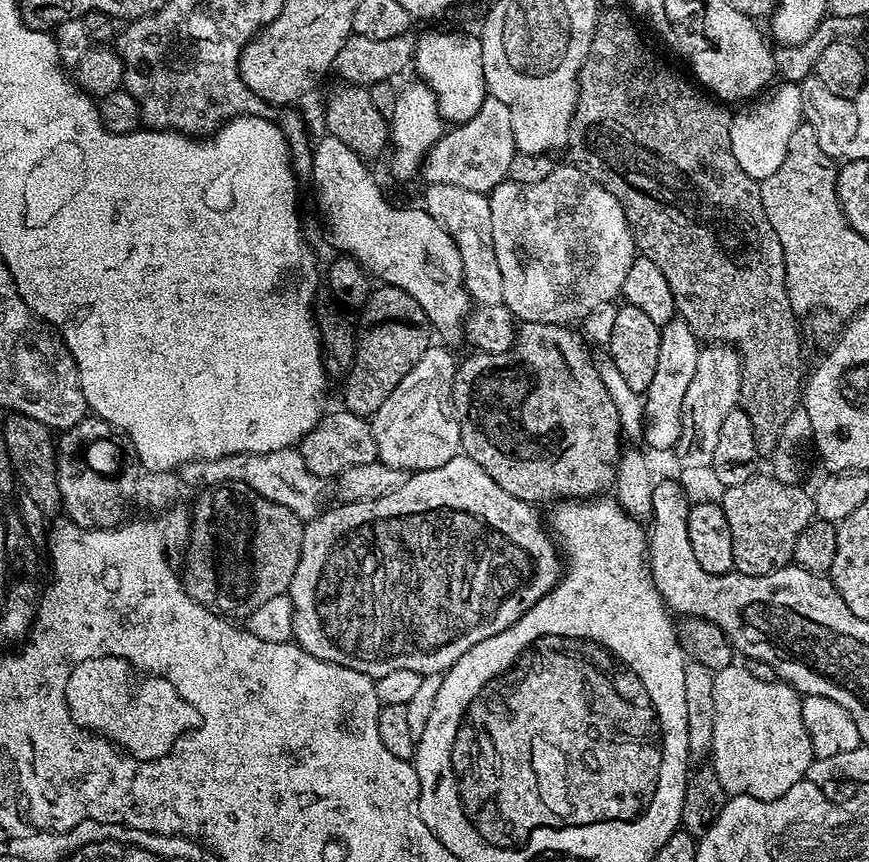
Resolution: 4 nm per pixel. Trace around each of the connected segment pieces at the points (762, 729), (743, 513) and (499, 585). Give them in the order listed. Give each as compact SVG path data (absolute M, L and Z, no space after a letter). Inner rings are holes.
M744 666L723 668L721 672L713 675L712 681L714 682L714 742L712 743L710 766L718 774L718 782L722 782L725 793L732 796L749 796L759 800L777 800L779 796L786 794L786 790L790 790L790 786L794 786L799 780L807 777L808 767L814 759L810 736L807 734L806 726L802 722L801 693L783 682L761 682L761 680L748 673Z
M757 474L738 486L723 489L726 522L730 522L730 538L734 538L735 571L747 576L765 576L792 564L798 534L817 519L813 493L802 489L783 484L771 474Z
M463 454L450 458L446 466L411 473L408 481L398 486L398 490L382 498L353 504L340 502L337 505L337 508L332 508L329 512L328 509L321 511L315 520L309 520L304 525L298 570L294 570L292 585L286 593L294 606L292 634L295 643L314 654L314 658L358 670L373 678L391 674L393 670L414 670L421 676L429 676L432 672L447 672L454 666L454 662L458 662L458 658L462 658L462 654L466 654L466 650L470 650L470 646L478 646L478 642L486 642L486 638L494 638L494 634L502 634L502 630L514 626L514 622L518 622L522 614L526 614L562 579L562 556L557 541L550 535L545 521L544 524L540 521L540 516L536 513L539 511L525 500L514 498L514 494L506 494L506 490L502 490L502 486L498 486L498 482L494 482L494 478L490 478L490 474L482 470L482 466L478 466L478 462Z

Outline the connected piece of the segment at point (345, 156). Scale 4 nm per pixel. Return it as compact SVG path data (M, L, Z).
M327 134L322 138L313 147L310 180L311 183L314 182L316 200L324 220L324 230L329 244L336 248L335 251L359 261L365 271L379 283L406 290L406 294L410 294L422 306L423 312L427 314L429 325L438 336L441 335L446 340L445 343L460 342L463 337L464 319L472 309L472 299L464 286L461 255L458 254L453 239L423 207L394 206L365 165L367 164L365 159L346 146L341 139Z

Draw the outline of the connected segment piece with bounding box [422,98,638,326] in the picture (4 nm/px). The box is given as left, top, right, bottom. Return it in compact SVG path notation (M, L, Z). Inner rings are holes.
M491 98L484 100L478 113L464 123L449 127L433 148L428 149L422 165L423 183L462 186L462 190L490 193L490 230L494 238L494 254L498 254L498 266L502 269L503 305L512 311L517 321L546 322L571 325L571 320L583 321L603 304L610 304L624 291L626 270L636 259L635 239L628 227L624 208L601 184L596 184L585 172L575 166L553 167L550 178L533 184L503 182L491 192L491 188L507 177L510 162L516 156L514 126L510 110L504 102Z

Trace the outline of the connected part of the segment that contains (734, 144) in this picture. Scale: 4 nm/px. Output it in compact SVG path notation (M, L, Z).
M785 81L780 86L770 98L763 97L745 105L745 109L737 111L732 119L731 152L742 170L757 182L765 180L782 166L790 137L797 126L803 123L804 111L799 83Z

